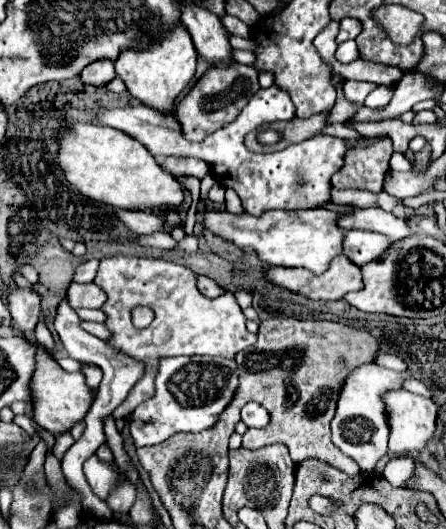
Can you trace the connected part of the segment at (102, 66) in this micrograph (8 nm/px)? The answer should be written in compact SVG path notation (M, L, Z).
M97 60L93 64L89 64L83 72L81 72L81 82L83 84L91 84L97 88L107 86L113 78L115 78L115 66L111 60Z

